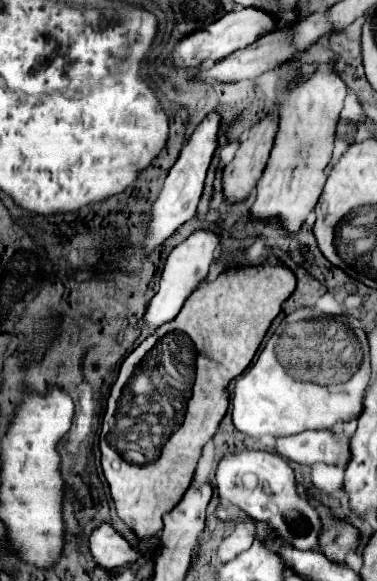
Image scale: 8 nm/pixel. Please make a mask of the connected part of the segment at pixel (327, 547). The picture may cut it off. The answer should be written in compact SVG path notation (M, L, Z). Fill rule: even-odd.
M318 505L318 515L324 519L324 531L320 531L320 547L318 551L324 553L334 563L346 563L348 553L356 553L360 547L360 531L332 515L332 511L324 505Z

